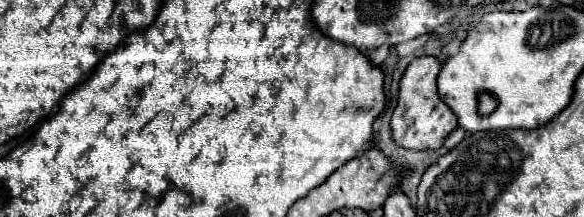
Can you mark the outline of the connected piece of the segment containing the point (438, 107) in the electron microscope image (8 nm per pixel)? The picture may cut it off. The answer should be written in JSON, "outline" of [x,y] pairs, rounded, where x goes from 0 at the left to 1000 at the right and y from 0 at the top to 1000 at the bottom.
{"outline":[[[716,263],[709,272],[688,364],[685,364],[685,438],[682,484],[668,548],[668,613],[678,668],[705,696],[747,696],[760,668],[760,641],[784,585],[781,530],[753,465],[747,429],[747,355],[753,327],[753,290],[743,263]]]}

